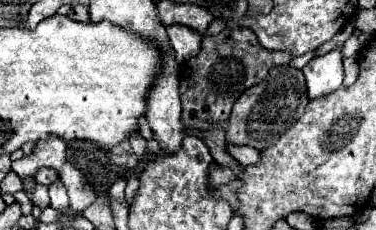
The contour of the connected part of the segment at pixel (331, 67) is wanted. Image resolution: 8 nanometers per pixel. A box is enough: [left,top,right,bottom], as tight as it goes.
[303,51,343,97]

